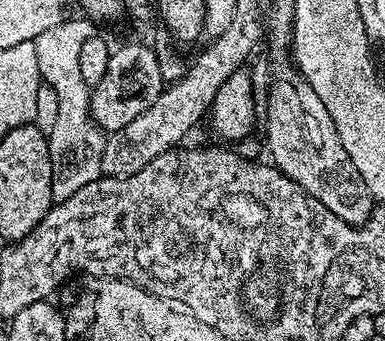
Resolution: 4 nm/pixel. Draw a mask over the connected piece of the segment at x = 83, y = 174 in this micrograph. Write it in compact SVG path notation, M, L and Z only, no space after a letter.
M78 16L78 19L66 18L49 30L40 34L33 42L38 56L38 66L41 81L49 84L56 94L58 94L58 112L51 119L47 131L48 149L50 150L51 162L51 196L53 203L60 203L73 197L82 186L99 179L103 175L102 154L105 152L105 142L107 135L103 129L96 125L96 121L91 115L91 87L83 81L82 70L79 69L79 57L82 52L82 45L89 38L98 34L97 25L91 20Z

